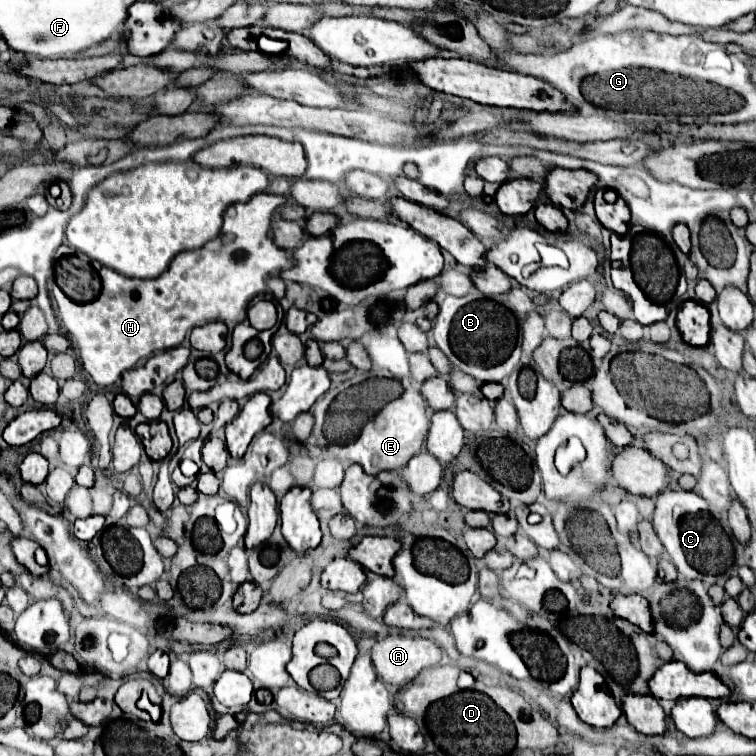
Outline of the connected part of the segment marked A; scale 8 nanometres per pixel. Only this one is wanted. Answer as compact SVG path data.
M386 636L372 648L372 664L378 676L394 686L414 680L424 668L440 662L440 648L426 638Z

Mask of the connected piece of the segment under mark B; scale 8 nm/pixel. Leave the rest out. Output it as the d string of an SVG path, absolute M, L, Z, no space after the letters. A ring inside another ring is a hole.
M472 292L462 298L446 296L434 320L432 336L436 346L448 356L454 368L474 376L482 384L502 382L506 376L512 374L512 370L520 362L518 350L514 350L518 344L518 322L514 314L506 306L486 296L480 296L478 292ZM456 348L480 348L480 350L456 350Z

